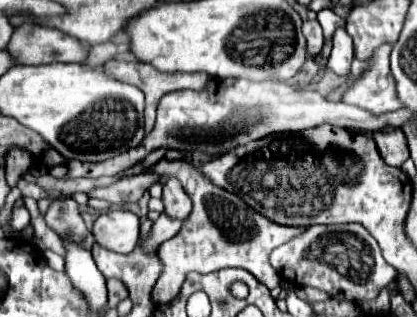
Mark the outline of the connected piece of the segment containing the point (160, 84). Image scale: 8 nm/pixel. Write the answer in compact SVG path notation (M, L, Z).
M108 61L102 65L104 71L114 73L118 81L126 81L130 85L140 87L146 93L146 135L154 127L156 107L160 97L168 91L176 89L202 89L212 77L204 73L162 73L150 65L138 63L138 61Z

